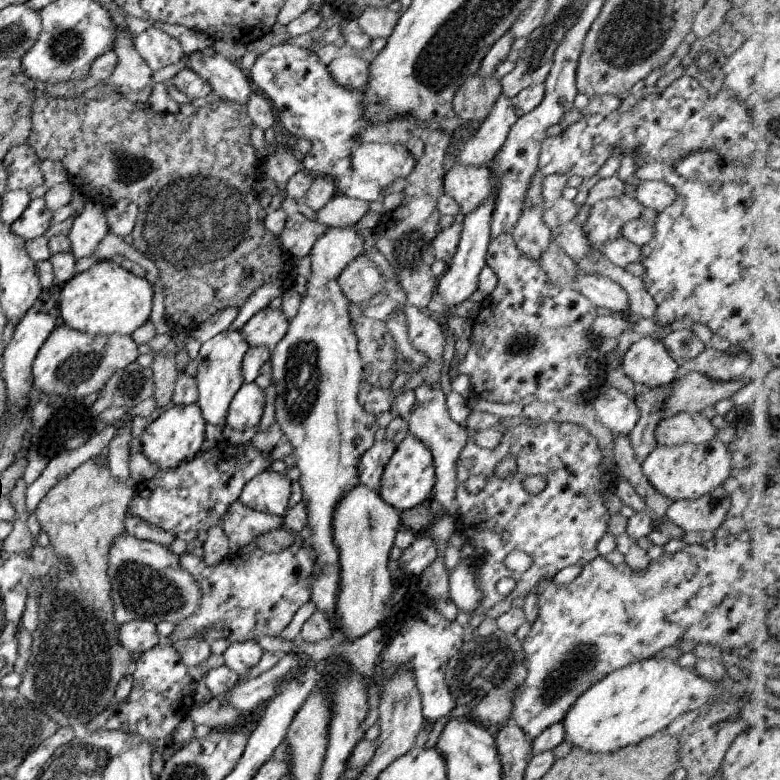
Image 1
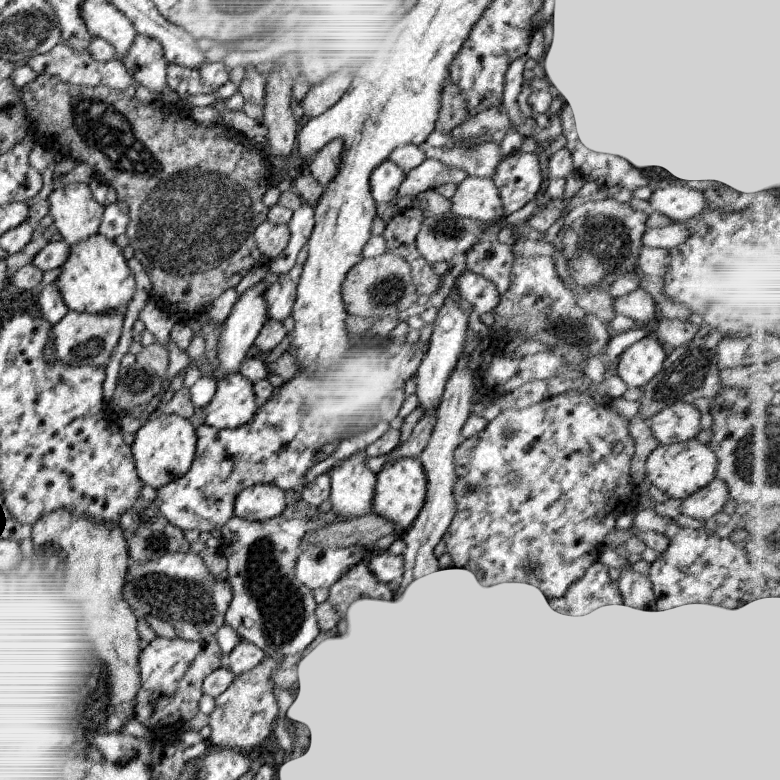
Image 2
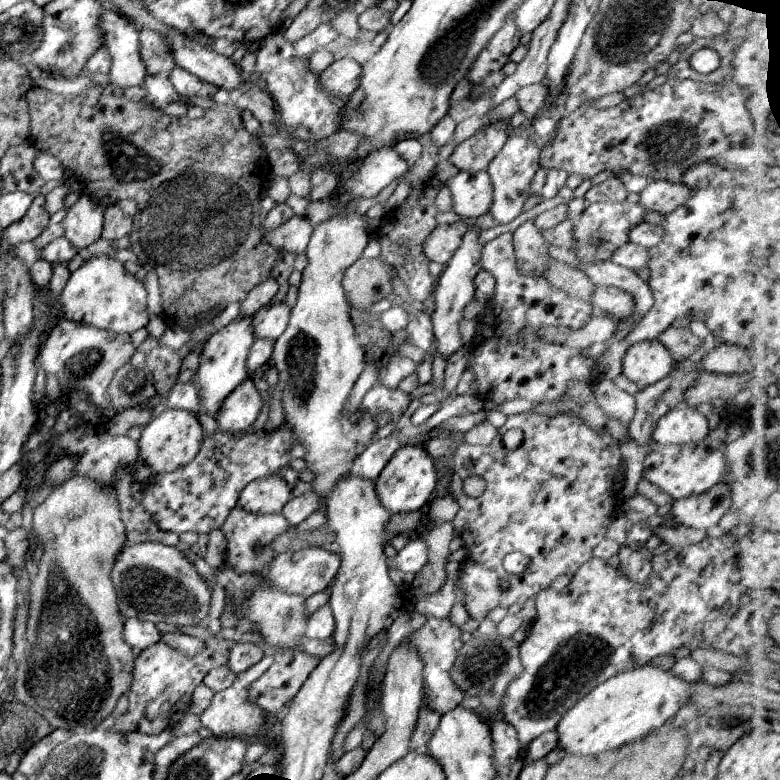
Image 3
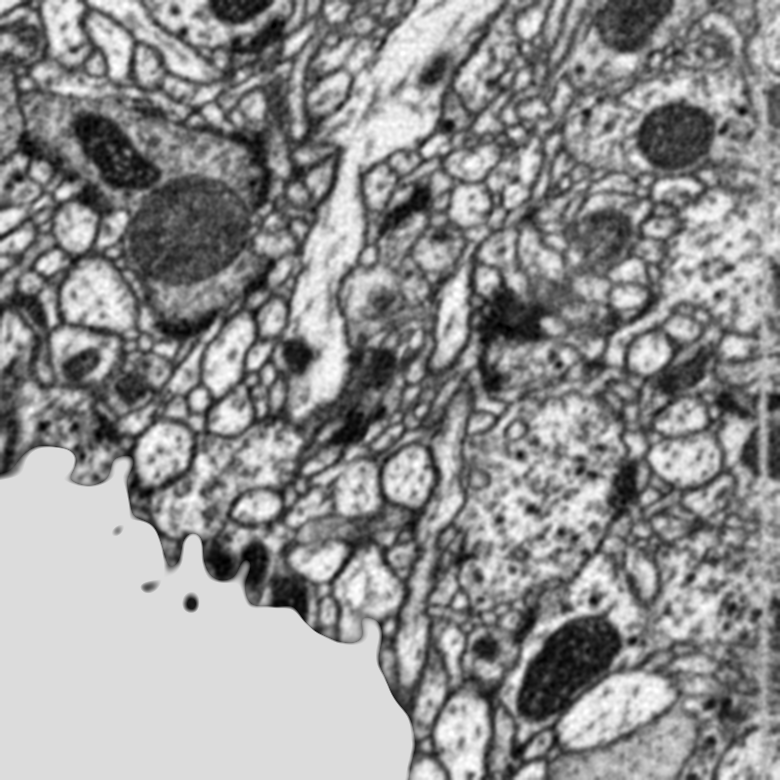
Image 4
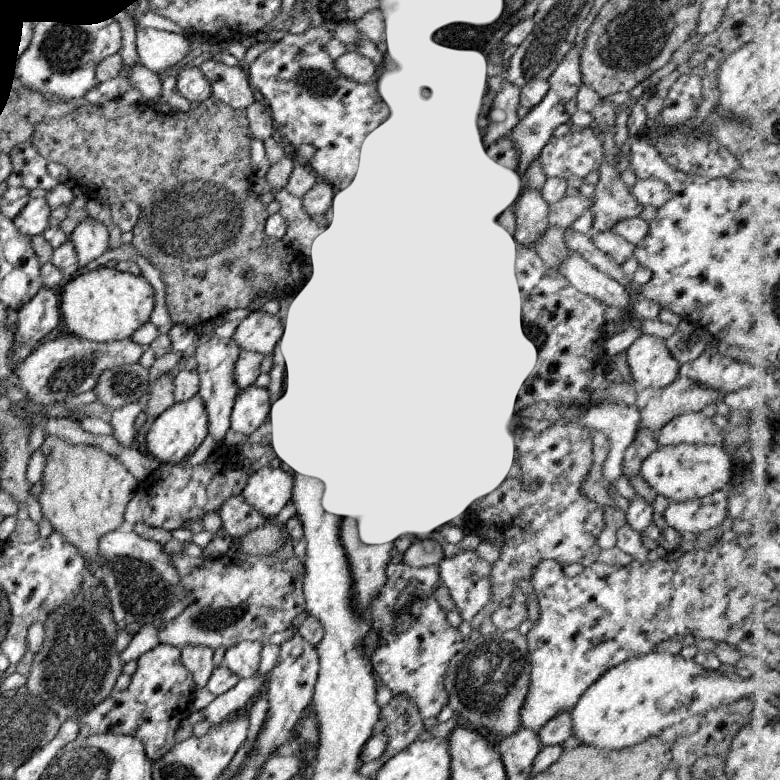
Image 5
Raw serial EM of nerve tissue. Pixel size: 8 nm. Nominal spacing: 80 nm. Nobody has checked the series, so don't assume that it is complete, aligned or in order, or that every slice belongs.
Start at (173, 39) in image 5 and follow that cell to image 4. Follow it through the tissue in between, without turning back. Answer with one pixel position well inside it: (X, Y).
(147, 71)

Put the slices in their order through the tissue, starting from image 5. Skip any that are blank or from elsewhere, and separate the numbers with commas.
5, 1, 3, 4, 2

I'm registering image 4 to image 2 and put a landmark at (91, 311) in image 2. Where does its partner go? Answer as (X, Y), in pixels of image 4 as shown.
(86, 319)

